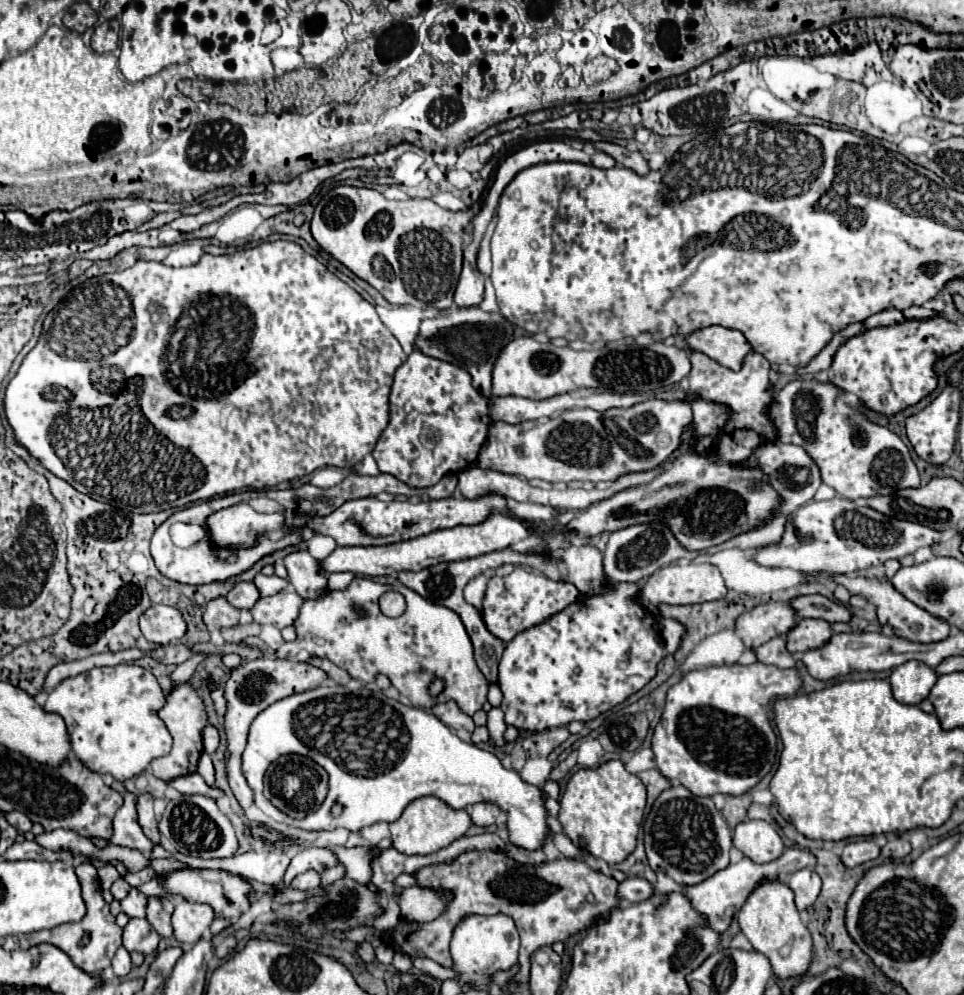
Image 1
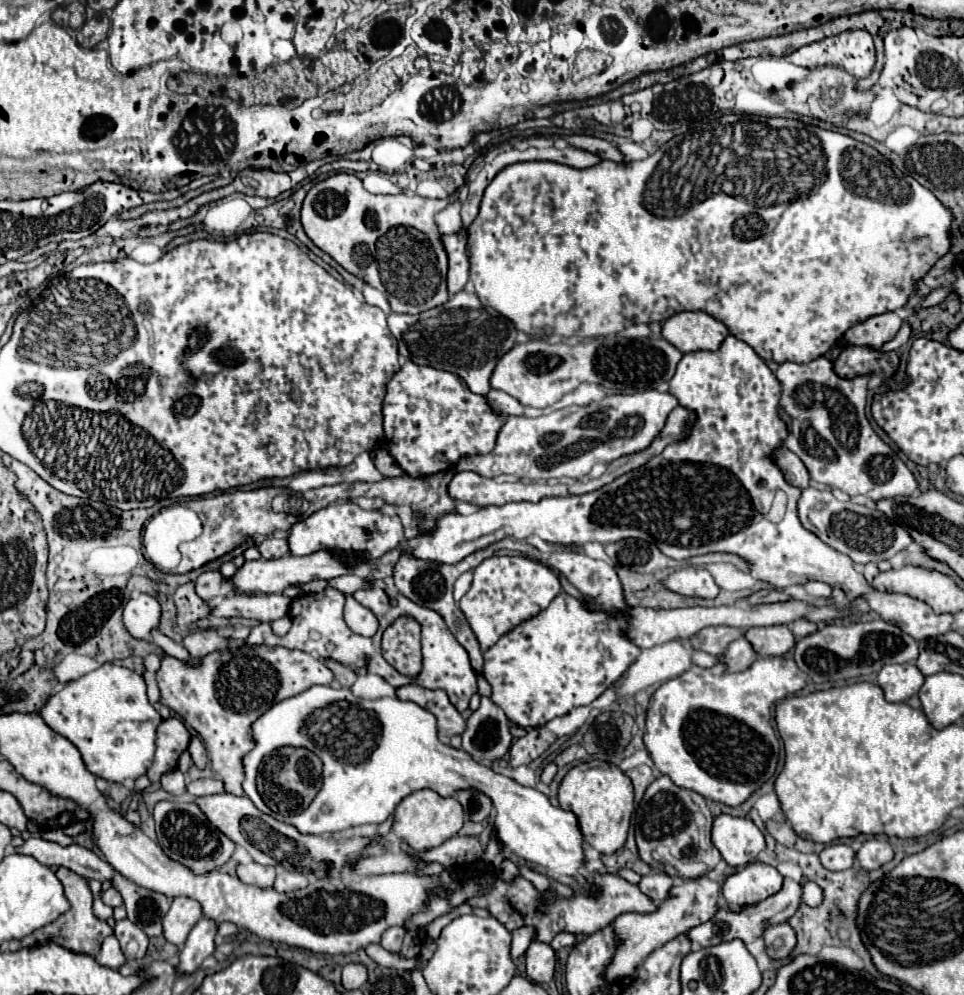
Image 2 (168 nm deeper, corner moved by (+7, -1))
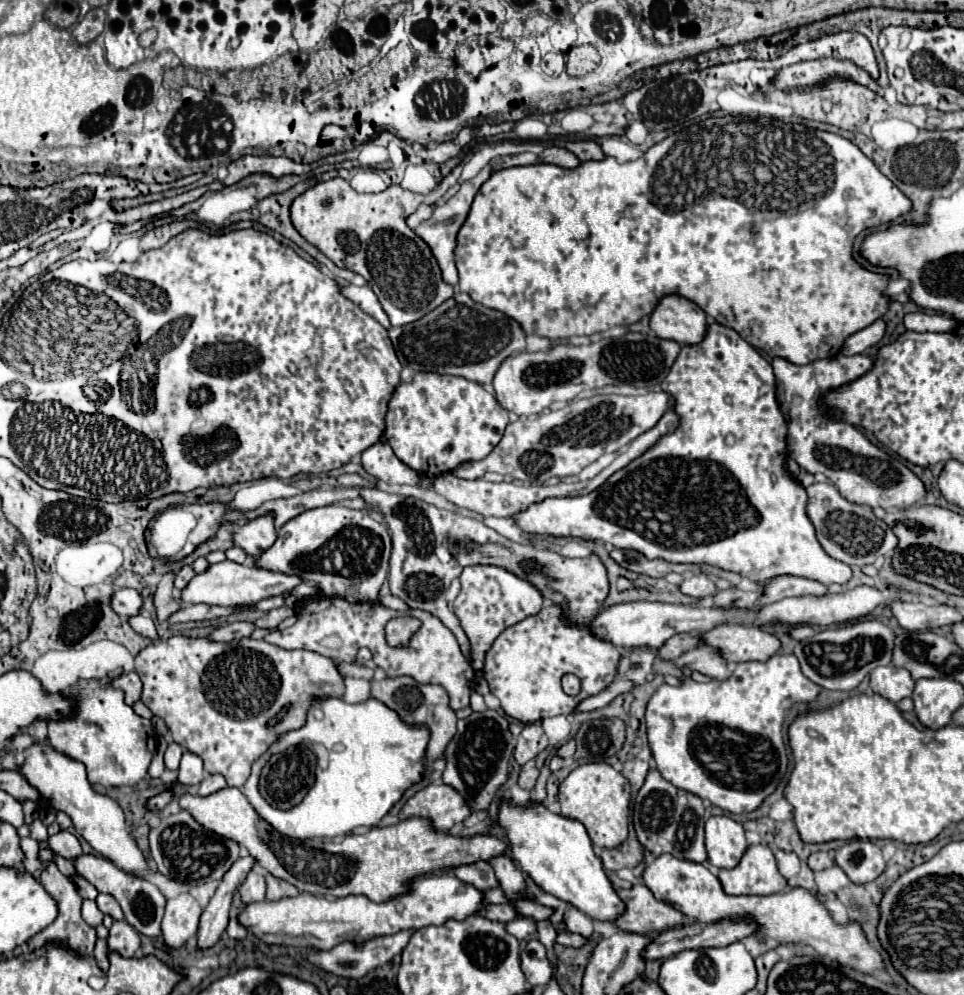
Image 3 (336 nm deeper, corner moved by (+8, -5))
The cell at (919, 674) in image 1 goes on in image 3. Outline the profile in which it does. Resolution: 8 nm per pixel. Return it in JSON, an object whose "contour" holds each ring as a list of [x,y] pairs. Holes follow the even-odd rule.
{"contour":[[[894,665],[876,667],[870,673],[870,687],[872,687],[874,693],[882,695],[884,699],[888,699],[892,703],[898,703],[898,701],[912,695],[914,679],[902,667],[894,667]]]}

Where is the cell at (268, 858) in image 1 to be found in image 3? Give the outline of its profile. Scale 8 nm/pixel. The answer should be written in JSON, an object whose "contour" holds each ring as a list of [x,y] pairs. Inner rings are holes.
{"contour":[[[250,871],[244,879],[244,883],[240,885],[240,895],[242,895],[242,903],[264,901],[266,899],[266,881],[264,881],[264,877]]]}

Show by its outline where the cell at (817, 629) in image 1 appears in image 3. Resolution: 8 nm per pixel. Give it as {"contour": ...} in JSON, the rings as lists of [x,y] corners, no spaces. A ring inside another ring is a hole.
{"contour":[[[718,625],[702,635],[712,647],[718,647],[728,663],[766,661],[780,651],[780,641],[768,631],[748,625]]]}

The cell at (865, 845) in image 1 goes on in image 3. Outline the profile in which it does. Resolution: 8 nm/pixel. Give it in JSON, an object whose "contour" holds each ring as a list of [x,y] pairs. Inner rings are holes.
{"contour":[[[820,851],[820,853],[814,853],[814,855],[808,857],[808,867],[812,871],[824,871],[828,867],[836,867],[836,863],[834,863],[834,859],[828,853]]]}

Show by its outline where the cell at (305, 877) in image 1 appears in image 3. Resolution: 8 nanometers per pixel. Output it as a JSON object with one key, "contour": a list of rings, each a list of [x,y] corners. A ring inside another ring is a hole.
{"contour":[[[270,873],[266,875],[266,885],[268,885],[268,895],[266,895],[266,899],[270,899],[270,901],[282,899],[282,897],[294,897],[294,895],[300,893],[294,885],[290,885],[290,883],[286,883],[286,881],[270,875]]]}

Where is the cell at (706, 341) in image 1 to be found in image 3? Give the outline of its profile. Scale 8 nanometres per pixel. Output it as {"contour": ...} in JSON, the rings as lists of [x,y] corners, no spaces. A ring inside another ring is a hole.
{"contour":[[[678,295],[664,297],[650,315],[650,329],[660,339],[676,341],[678,345],[698,345],[706,337],[706,327],[706,313]]]}

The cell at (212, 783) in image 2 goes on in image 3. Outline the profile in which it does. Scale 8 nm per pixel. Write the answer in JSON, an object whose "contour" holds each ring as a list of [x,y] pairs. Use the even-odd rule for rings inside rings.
{"contour":[[[208,775],[200,785],[198,785],[198,795],[212,795],[212,793],[216,793],[216,791],[220,791],[220,789],[224,789],[226,787],[226,781],[224,781],[224,777],[222,775]]]}

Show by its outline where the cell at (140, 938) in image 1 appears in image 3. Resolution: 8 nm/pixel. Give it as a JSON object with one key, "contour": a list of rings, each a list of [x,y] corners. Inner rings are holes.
{"contour":[[[114,921],[114,925],[110,927],[110,935],[108,935],[108,947],[110,951],[130,959],[140,949],[140,935],[126,921]]]}

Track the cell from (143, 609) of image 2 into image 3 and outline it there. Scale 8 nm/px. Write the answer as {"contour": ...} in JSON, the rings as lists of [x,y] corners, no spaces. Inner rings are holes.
{"contour":[[[120,589],[120,591],[114,591],[112,609],[114,609],[122,619],[136,617],[138,611],[142,609],[142,597],[140,597],[140,593],[138,593],[136,589]]]}

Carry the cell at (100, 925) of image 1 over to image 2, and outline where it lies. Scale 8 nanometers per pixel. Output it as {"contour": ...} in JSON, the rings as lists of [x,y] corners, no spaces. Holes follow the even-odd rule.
{"contour":[[[59,867],[59,869],[55,871],[55,875],[57,875],[57,879],[63,883],[63,887],[65,887],[65,897],[67,897],[67,901],[71,903],[71,909],[69,909],[67,913],[63,913],[59,919],[55,919],[53,923],[45,925],[45,927],[43,927],[43,933],[45,933],[51,941],[55,941],[55,943],[59,943],[59,945],[63,945],[63,947],[71,947],[71,951],[83,951],[83,953],[87,953],[87,955],[91,955],[91,957],[97,957],[99,951],[101,951],[103,939],[105,939],[107,935],[111,935],[113,929],[111,929],[105,921],[101,921],[101,919],[97,919],[97,917],[93,915],[93,911],[91,911],[93,895],[91,895],[91,891],[89,891],[89,887],[87,887],[87,883],[85,883],[83,877],[75,875],[75,873],[69,871],[67,867]]]}

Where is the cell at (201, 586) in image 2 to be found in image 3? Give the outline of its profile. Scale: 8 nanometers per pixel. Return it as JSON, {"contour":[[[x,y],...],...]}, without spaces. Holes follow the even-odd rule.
{"contour":[[[184,565],[178,573],[176,573],[176,579],[174,579],[174,587],[176,591],[182,591],[182,587],[186,587],[186,583],[190,583],[190,579],[194,577],[194,569]]]}

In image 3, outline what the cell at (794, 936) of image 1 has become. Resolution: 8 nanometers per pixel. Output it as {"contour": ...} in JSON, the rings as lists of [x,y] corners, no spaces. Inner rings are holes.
{"contour":[[[750,845],[734,869],[720,869],[718,879],[728,895],[770,895],[786,889],[768,845]]]}

